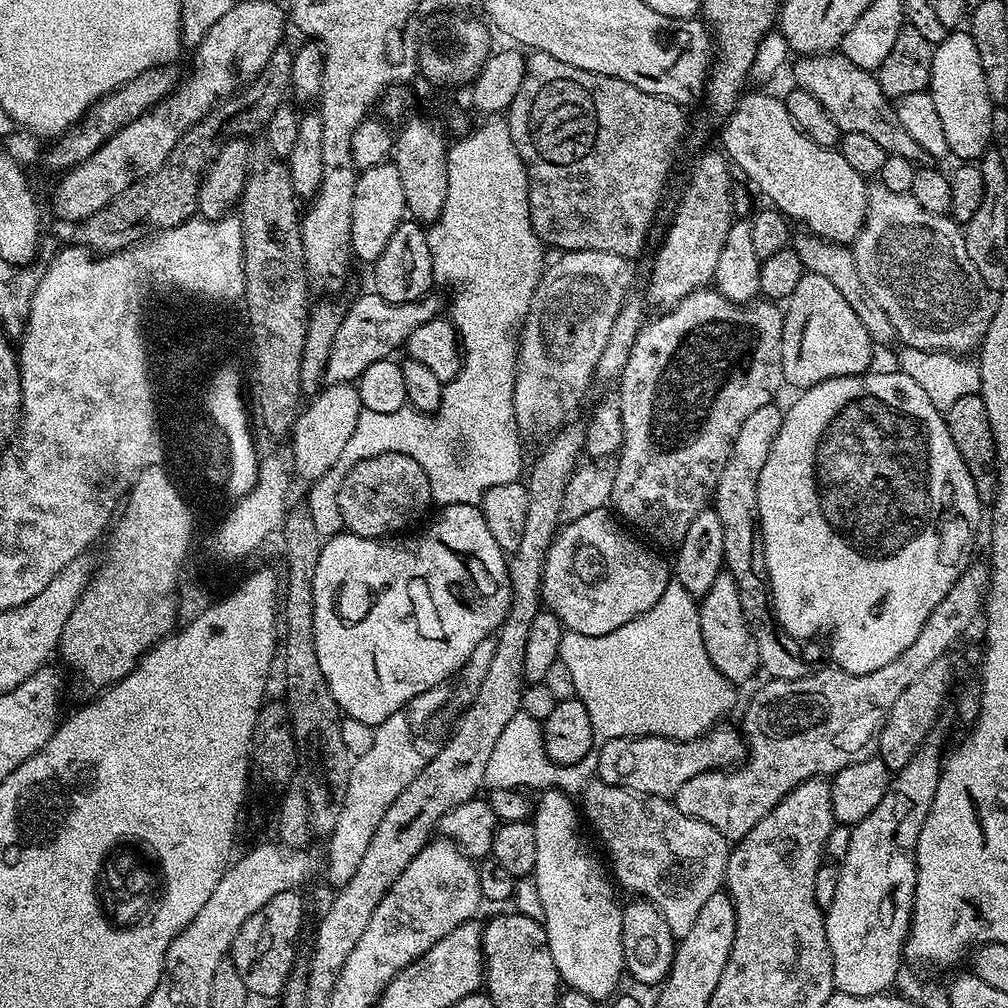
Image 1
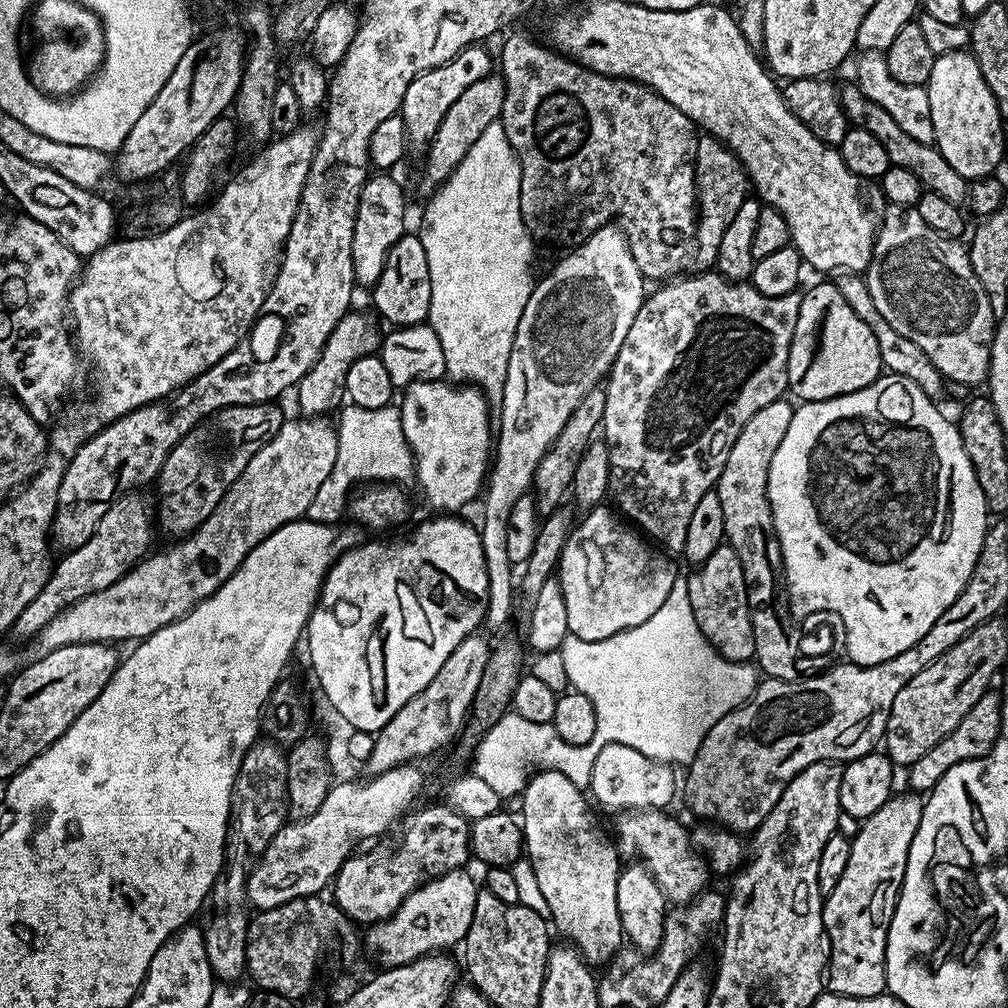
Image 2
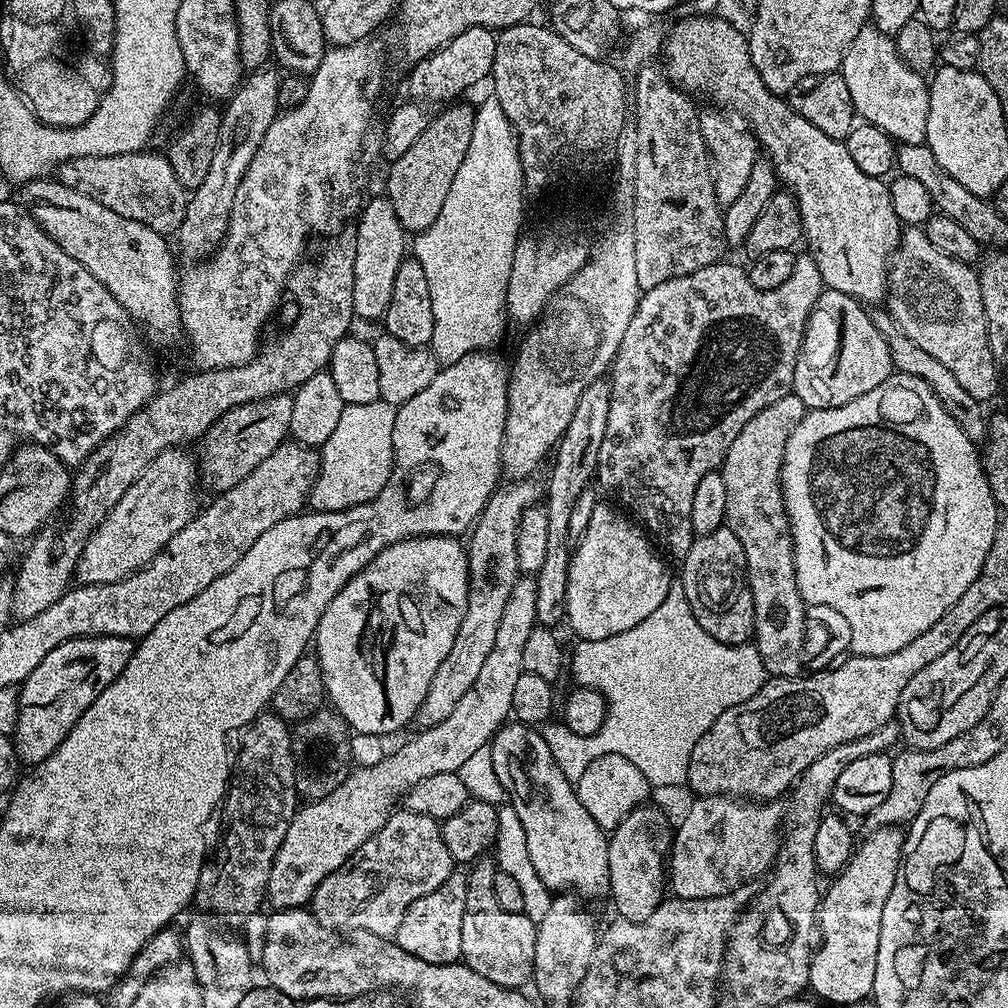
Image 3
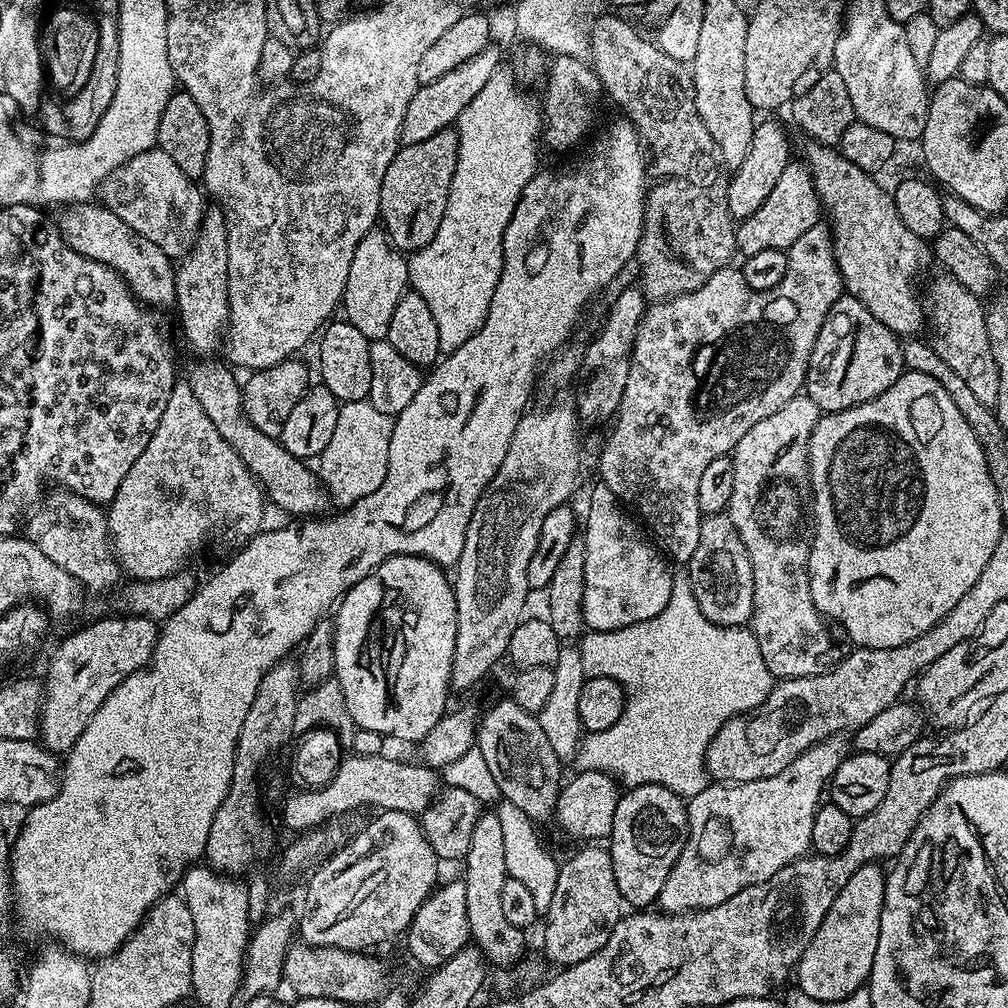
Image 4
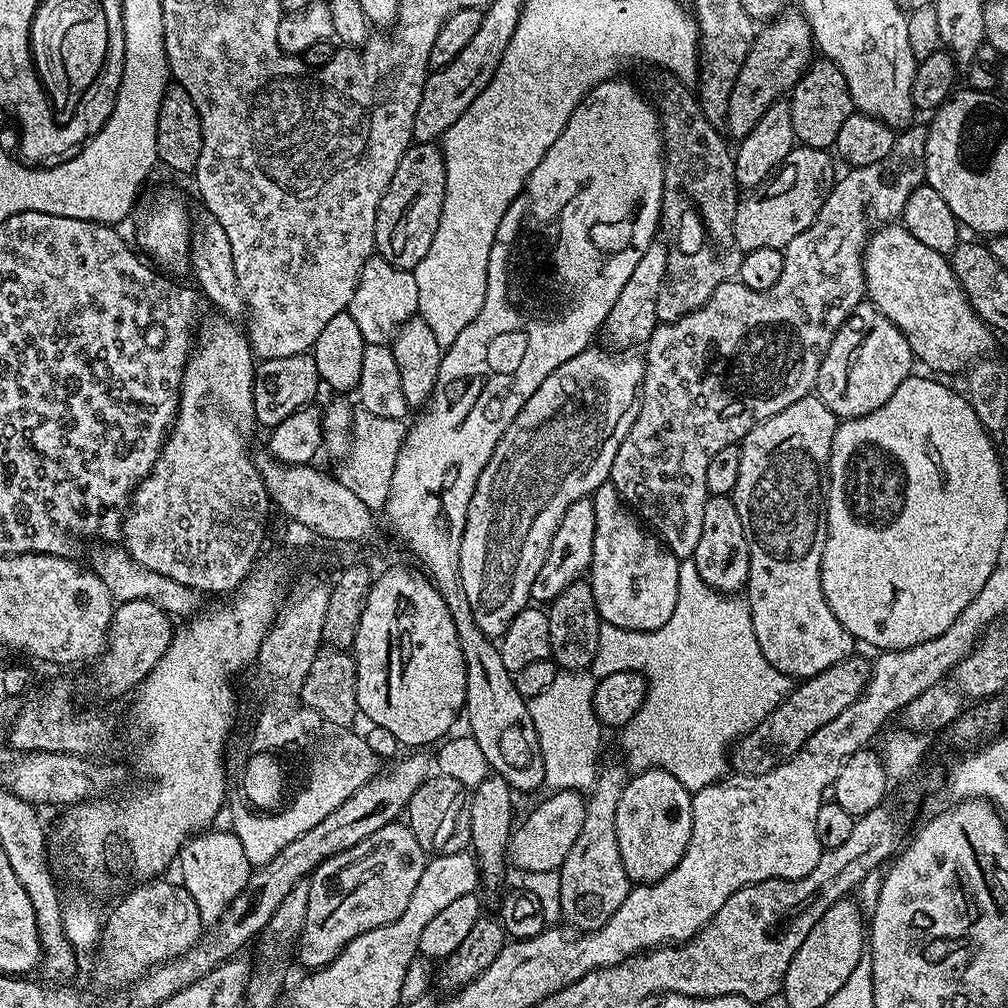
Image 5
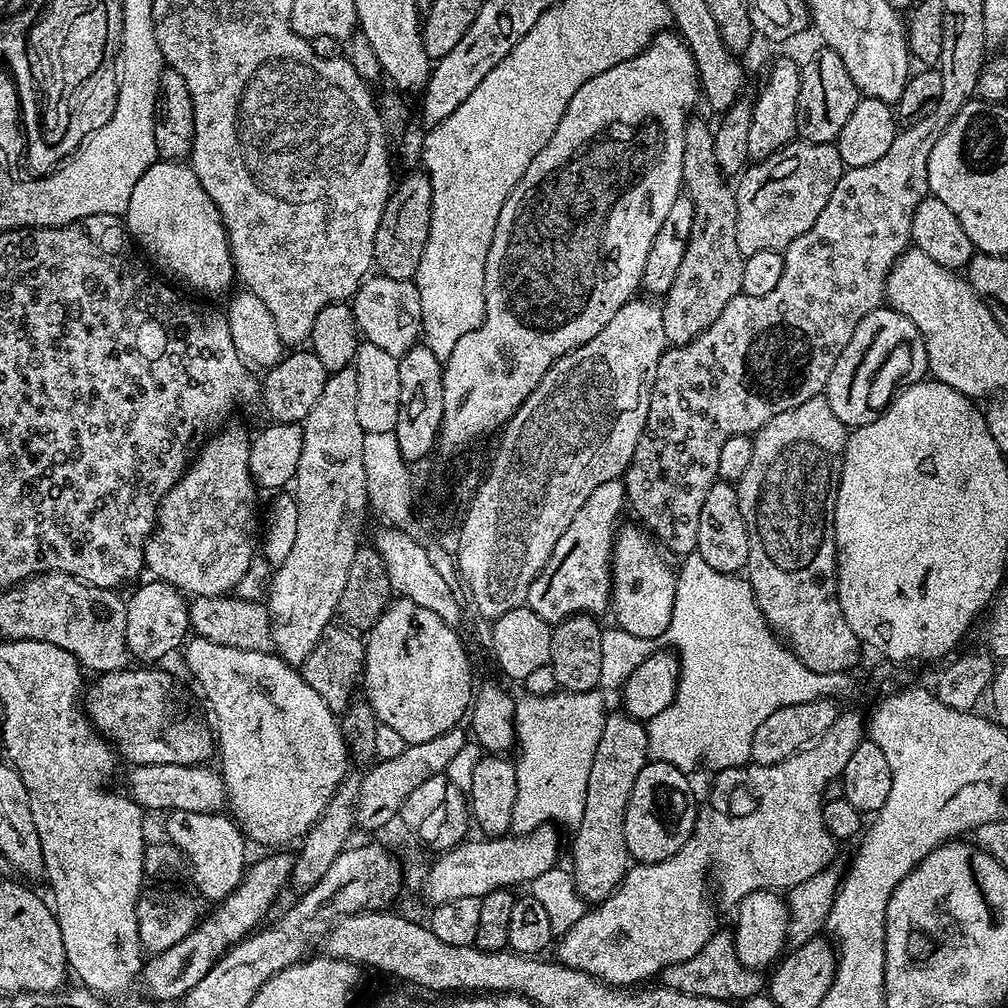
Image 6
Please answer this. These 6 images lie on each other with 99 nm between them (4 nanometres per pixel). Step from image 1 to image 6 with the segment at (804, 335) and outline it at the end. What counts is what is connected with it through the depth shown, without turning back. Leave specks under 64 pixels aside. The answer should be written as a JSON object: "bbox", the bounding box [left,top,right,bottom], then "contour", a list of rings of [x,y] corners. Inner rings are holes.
{"bbox":[823,306,928,430],"contour":[[[881,306],[866,314],[866,318],[858,322],[854,334],[850,334],[850,342],[846,342],[846,350],[838,354],[838,362],[834,362],[834,370],[830,370],[828,384],[823,390],[823,395],[827,396],[830,402],[830,410],[834,410],[834,418],[838,418],[838,422],[842,422],[849,430],[874,422],[874,418],[878,418],[892,403],[893,396],[901,387],[900,379],[911,370],[912,363],[920,366],[928,363],[924,340],[920,337],[920,331],[914,326],[914,322],[910,322],[910,318],[906,318],[891,306]]]}

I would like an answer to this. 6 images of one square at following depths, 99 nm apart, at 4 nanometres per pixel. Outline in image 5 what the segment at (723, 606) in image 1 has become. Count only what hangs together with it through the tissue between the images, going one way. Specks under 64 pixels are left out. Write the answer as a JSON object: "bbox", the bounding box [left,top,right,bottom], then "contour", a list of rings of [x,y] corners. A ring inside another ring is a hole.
{"bbox":[694,495,750,594],"contour":[[[709,495],[706,510],[702,510],[702,538],[698,538],[694,559],[702,582],[716,592],[736,594],[747,585],[750,554],[746,530],[742,530],[742,518],[738,518],[731,495]]]}

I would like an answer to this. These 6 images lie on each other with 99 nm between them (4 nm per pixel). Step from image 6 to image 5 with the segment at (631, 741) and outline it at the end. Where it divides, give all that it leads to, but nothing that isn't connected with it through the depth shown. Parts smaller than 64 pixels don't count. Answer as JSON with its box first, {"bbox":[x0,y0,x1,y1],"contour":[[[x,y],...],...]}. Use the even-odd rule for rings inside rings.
{"bbox":[560,763,630,933],"contour":[[[623,763],[608,764],[605,768],[603,765],[599,769],[595,784],[586,796],[582,834],[578,834],[560,867],[562,920],[565,925],[573,924],[568,926],[577,933],[597,932],[606,926],[614,910],[628,897],[630,881],[626,866],[622,866],[622,854],[618,854],[616,815],[618,798],[622,798],[622,790],[629,779],[629,769]]]}

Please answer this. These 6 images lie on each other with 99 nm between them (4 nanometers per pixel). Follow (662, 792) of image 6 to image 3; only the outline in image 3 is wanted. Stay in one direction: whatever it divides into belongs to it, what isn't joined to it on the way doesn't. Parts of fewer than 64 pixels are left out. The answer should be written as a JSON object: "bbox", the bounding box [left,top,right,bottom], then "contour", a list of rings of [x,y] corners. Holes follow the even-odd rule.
{"bbox":[608,802,674,924],"contour":[[[645,802],[635,808],[608,836],[608,890],[617,917],[637,924],[666,898],[666,857],[674,839],[674,824],[660,808]]]}

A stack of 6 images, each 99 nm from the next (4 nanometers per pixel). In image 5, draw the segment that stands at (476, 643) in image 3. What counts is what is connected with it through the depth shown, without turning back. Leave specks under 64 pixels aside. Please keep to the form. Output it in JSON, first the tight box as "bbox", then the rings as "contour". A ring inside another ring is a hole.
{"bbox":[460,346,644,638],"contour":[[[589,346],[582,354],[562,362],[550,378],[530,394],[530,402],[518,410],[518,418],[510,422],[506,434],[498,442],[486,470],[478,478],[474,498],[466,514],[466,530],[462,534],[460,573],[466,598],[470,601],[478,630],[491,638],[499,638],[512,619],[529,607],[534,578],[546,562],[550,542],[562,522],[562,514],[574,502],[591,497],[598,486],[609,483],[614,454],[622,446],[622,438],[630,434],[640,409],[640,388],[644,385],[644,358],[636,350],[605,350]]]}

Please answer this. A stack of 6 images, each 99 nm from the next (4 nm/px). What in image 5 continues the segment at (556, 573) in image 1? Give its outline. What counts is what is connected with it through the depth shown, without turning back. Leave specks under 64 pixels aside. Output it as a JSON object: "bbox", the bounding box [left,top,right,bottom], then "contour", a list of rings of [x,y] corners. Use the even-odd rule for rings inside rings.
{"bbox":[590,482,681,632],"contour":[[[610,482],[598,486],[590,499],[594,506],[590,583],[601,621],[627,632],[649,632],[666,626],[670,614],[674,614],[674,602],[678,602],[681,560],[641,523]]]}

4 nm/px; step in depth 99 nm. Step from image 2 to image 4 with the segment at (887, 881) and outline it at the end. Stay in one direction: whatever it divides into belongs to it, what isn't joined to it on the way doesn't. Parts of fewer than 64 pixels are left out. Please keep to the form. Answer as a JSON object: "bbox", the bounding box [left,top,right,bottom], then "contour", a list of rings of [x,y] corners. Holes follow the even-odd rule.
{"bbox":[794,862,886,1002],"contour":[[[873,862],[854,870],[850,874],[850,882],[838,890],[838,898],[830,902],[830,910],[822,918],[822,926],[814,934],[814,938],[803,945],[800,953],[800,963],[794,969],[794,980],[800,983],[799,991],[803,995],[821,1000],[822,1002],[834,1002],[854,994],[859,988],[865,987],[868,975],[874,966],[874,954],[878,950],[878,934],[880,933],[880,919],[882,918],[882,906],[884,905],[884,886],[886,872],[879,863]]]}

